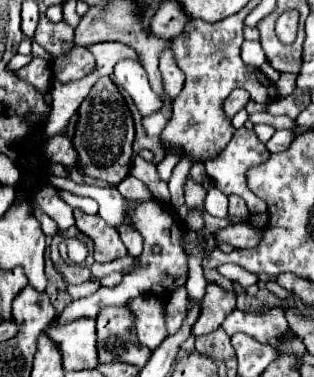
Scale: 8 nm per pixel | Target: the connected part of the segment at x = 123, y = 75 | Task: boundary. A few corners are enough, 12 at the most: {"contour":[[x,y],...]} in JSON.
{"contour":[[124,58],[114,82],[136,102],[142,116],[162,108],[140,62]]}

